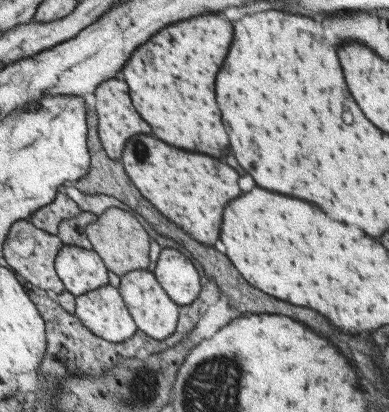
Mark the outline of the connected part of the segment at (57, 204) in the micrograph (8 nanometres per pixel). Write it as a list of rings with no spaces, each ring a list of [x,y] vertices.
[[[58,193],[57,198],[51,204],[40,208],[29,220],[37,225],[37,228],[58,235],[61,222],[77,216],[80,211],[80,207],[70,196],[66,193]]]

